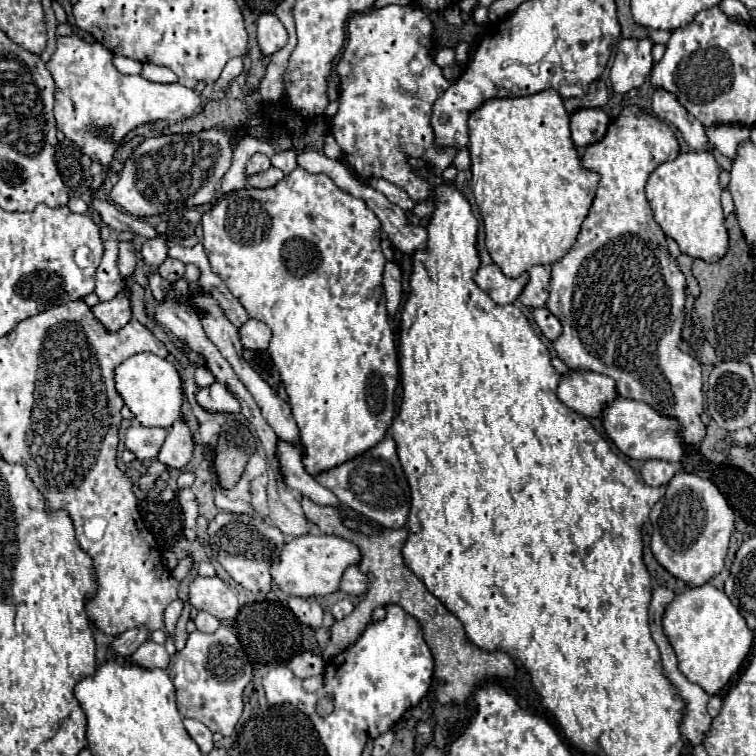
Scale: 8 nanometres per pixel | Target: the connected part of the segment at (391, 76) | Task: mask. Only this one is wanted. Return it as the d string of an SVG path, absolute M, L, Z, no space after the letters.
M386 5L382 9L372 9L370 13L360 13L360 15L354 15L348 23L348 45L346 45L346 51L344 51L344 57L342 61L338 63L338 77L340 77L340 109L334 117L334 137L336 137L336 143L340 145L344 157L346 157L346 163L354 169L354 173L360 177L360 179L372 179L372 177L382 177L390 183L394 183L396 187L400 187L402 191L408 193L408 197L414 201L414 203L422 203L428 199L430 195L430 185L412 173L410 165L408 165L408 157L420 157L424 161L430 163L430 167L434 169L434 173L442 173L456 157L458 149L456 147L438 147L434 143L434 129L430 125L430 115L432 115L432 105L434 101L450 87L450 81L442 75L442 69L434 63L434 49L428 47L428 41L432 43L432 35L434 35L434 27L430 23L430 17L428 13L424 13L420 7L412 7L412 5Z

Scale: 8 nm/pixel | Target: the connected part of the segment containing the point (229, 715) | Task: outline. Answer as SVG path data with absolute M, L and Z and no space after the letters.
M222 625L210 635L202 631L190 633L184 649L176 653L174 673L180 715L192 717L204 723L210 731L220 731L224 737L232 735L234 725L244 709L244 687L248 681L252 681L252 665L236 637L236 631L228 625Z

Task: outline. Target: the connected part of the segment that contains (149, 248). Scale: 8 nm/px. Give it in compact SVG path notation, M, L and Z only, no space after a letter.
M156 237L156 239L148 239L144 245L142 245L142 257L144 257L144 263L150 265L150 267L158 267L164 263L164 259L168 257L168 245L164 239Z

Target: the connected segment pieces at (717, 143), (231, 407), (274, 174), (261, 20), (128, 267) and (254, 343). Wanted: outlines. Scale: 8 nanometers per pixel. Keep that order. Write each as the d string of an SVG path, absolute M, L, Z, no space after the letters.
M710 125L704 129L706 137L710 137L710 143L730 159L736 155L738 143L750 139L750 131L744 125Z
M214 381L210 387L200 389L196 395L196 401L206 411L226 411L226 413L238 413L240 411L238 399L220 381Z
M270 167L264 173L256 173L256 175L248 177L248 185L250 187L258 187L258 189L266 189L266 187L274 187L282 177L284 177L284 173L280 169Z
M262 13L258 17L258 43L264 55L272 55L288 41L286 29L274 13Z
M122 241L122 243L120 243L118 267L120 267L120 273L122 273L124 277L132 275L134 269L136 269L136 251L134 251L134 247L132 247L130 241Z
M248 319L240 329L240 341L246 349L254 349L254 351L264 351L268 349L268 343L270 343L270 337L272 337L272 331L266 323L262 321L256 321L256 319Z

